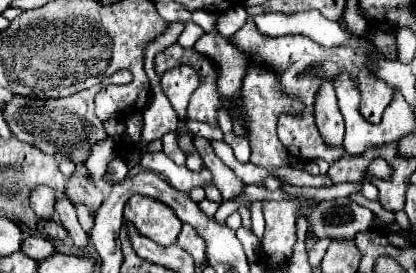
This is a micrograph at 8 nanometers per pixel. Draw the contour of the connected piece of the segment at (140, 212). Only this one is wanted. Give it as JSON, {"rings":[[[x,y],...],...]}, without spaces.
{"rings":[[[131,196],[127,200],[125,220],[131,222],[141,236],[147,236],[161,246],[173,244],[181,232],[181,222],[175,218],[173,210],[167,204],[147,196]]]}

